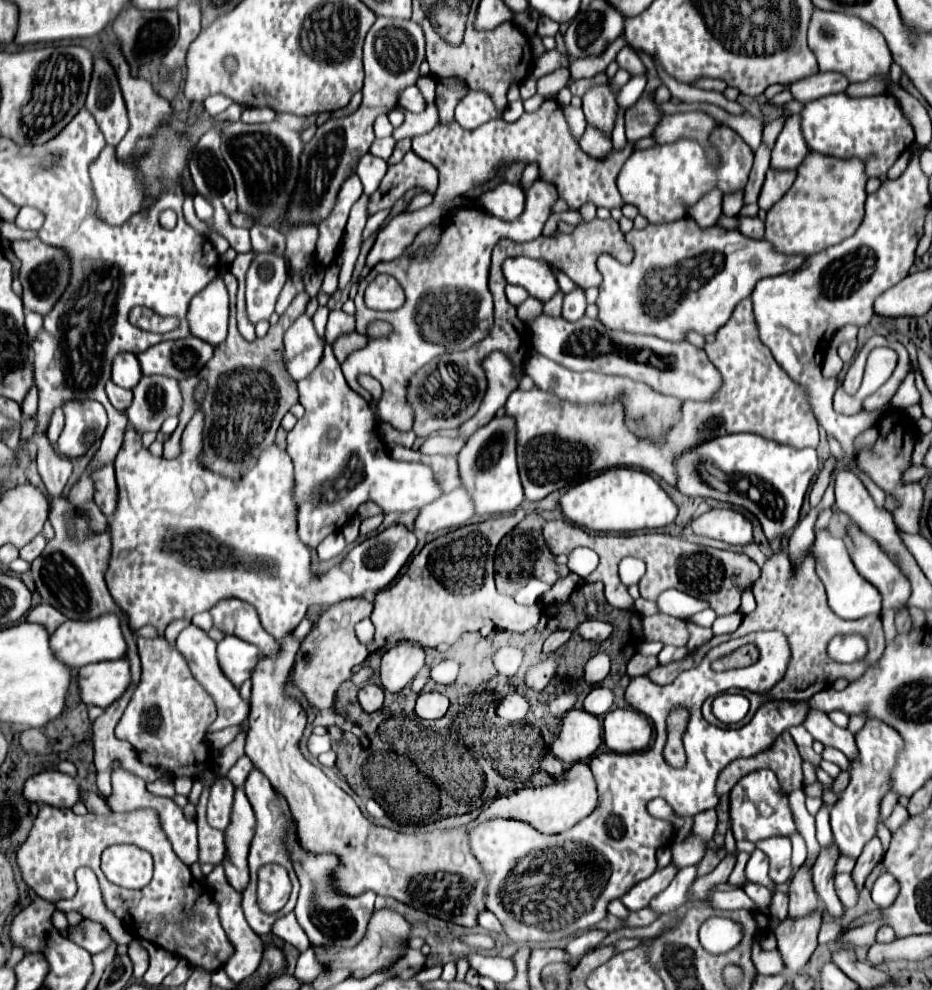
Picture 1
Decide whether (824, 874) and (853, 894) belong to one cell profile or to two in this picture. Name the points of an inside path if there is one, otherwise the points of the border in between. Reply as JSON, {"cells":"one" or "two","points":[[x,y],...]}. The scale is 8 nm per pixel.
{"cells":"two","points":[[836,874],[834,882],[835,889],[845,909]]}

